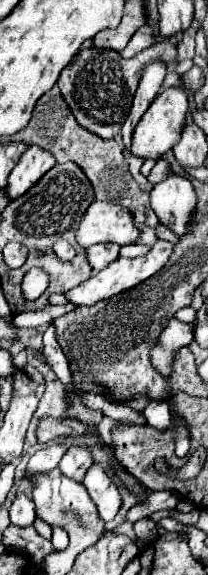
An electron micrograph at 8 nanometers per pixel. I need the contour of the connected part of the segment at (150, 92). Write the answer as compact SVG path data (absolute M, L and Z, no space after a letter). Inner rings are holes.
M153 60L143 68L143 76L139 80L131 112L123 124L123 142L125 142L123 152L125 152L125 156L127 156L127 144L131 144L131 132L135 130L135 124L141 120L141 116L145 114L149 104L159 94L159 88L165 80L165 74L167 74L167 64L163 60Z

